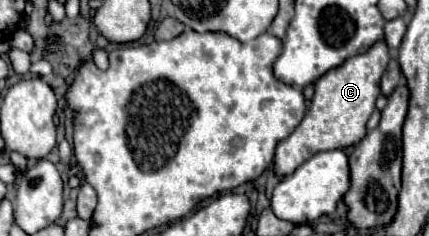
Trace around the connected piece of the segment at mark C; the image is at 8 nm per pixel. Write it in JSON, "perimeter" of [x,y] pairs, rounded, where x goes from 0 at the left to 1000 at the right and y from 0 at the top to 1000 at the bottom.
{"perimeter":[[[897,165],[869,182],[851,225],[814,242],[800,275],[762,301],[744,343],[734,343],[734,403],[725,445],[697,521],[697,538],[664,589],[650,597],[641,640],[641,733],[674,742],[716,674],[744,640],[776,640],[832,614],[851,581],[851,521],[874,462],[874,419],[883,411],[883,335],[902,292],[911,216]]]}

